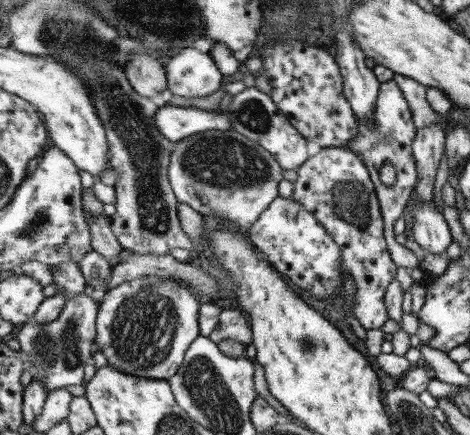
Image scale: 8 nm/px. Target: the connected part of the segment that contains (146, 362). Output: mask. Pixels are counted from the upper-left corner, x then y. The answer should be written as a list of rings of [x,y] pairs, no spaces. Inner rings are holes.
[[[144,275],[123,282],[106,292],[100,303],[95,349],[106,357],[109,365],[131,376],[157,380],[173,378],[183,366],[187,351],[202,334],[199,324],[201,304],[194,288],[172,277]]]

